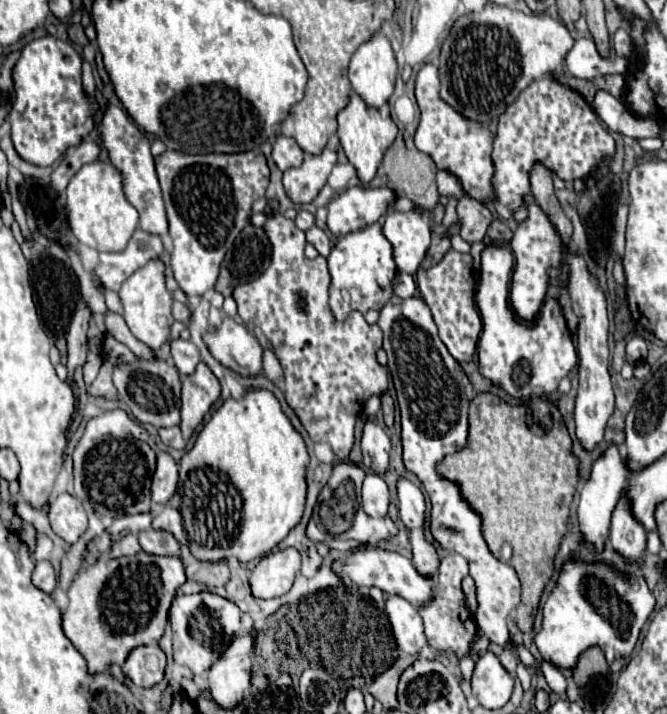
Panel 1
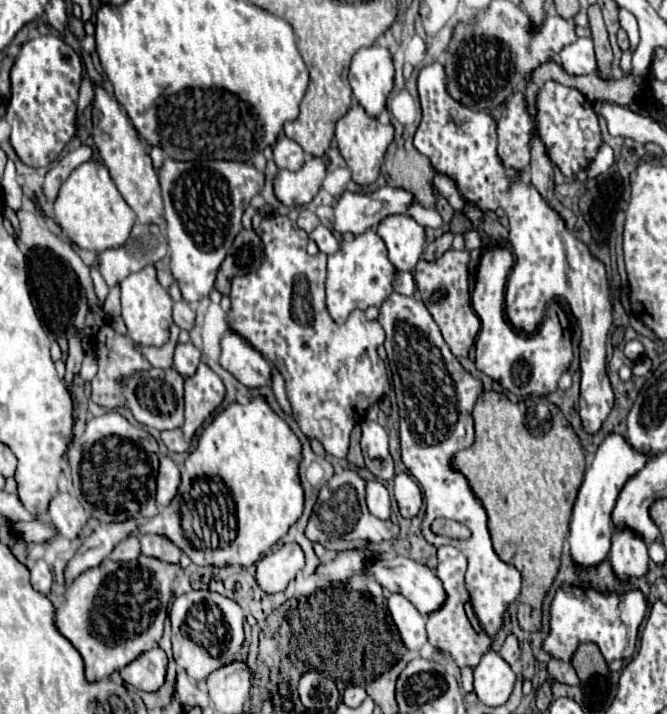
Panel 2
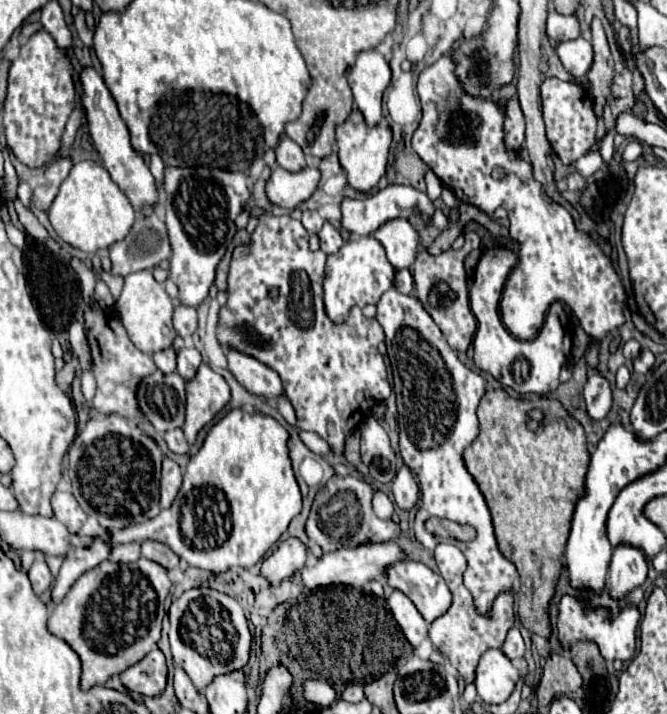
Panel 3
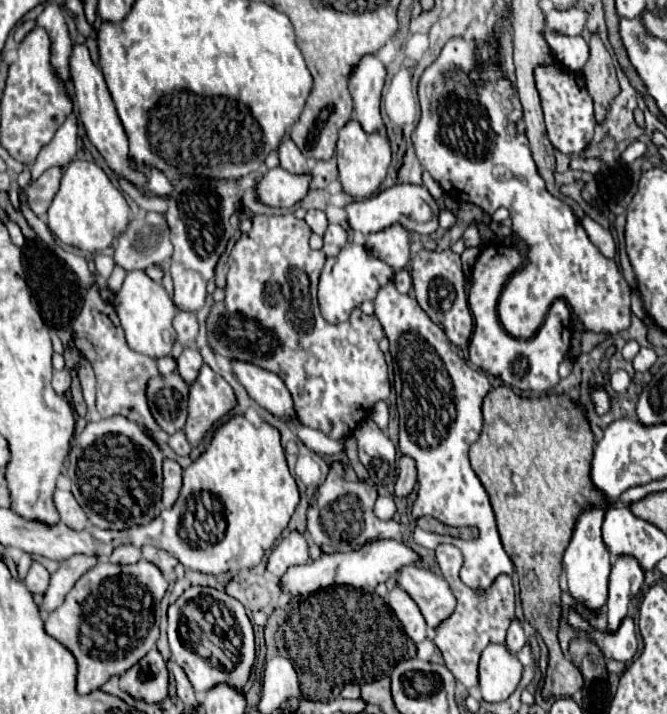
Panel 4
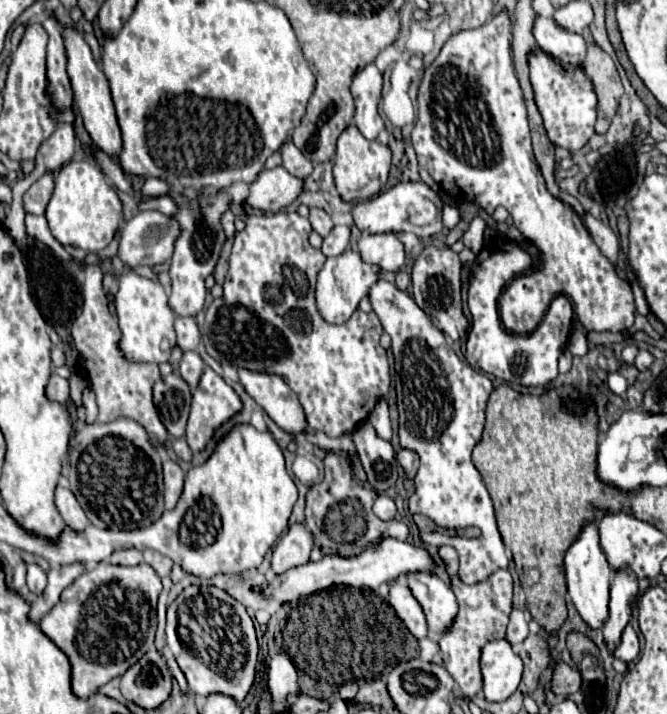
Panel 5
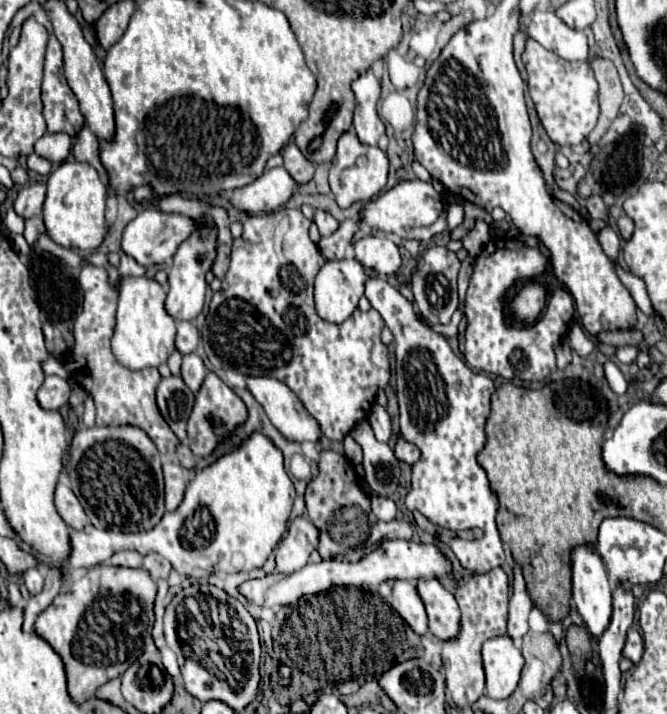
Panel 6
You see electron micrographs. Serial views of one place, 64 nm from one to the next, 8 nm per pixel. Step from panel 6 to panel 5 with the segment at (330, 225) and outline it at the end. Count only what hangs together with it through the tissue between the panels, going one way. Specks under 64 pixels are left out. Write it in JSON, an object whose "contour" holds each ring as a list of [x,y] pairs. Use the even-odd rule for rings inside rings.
{"contour":[[[312,208],[312,210],[310,210],[310,224],[312,224],[312,228],[314,228],[322,238],[328,236],[328,232],[334,228],[332,218],[330,218],[324,210],[320,210],[320,208]]]}

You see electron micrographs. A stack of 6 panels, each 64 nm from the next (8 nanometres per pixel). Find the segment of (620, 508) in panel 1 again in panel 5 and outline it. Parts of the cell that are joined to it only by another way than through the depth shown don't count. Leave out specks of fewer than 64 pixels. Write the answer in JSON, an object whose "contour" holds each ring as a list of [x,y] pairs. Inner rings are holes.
{"contour":[[[630,570],[614,572],[614,580],[610,586],[610,616],[604,624],[604,642],[610,656],[616,644],[620,644],[620,636],[632,618],[636,594],[638,594],[638,578]]]}

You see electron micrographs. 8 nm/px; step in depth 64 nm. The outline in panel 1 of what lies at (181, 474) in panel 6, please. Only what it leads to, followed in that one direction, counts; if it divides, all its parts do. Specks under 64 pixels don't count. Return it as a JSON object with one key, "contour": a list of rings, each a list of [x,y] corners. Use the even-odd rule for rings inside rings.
{"contour":[[[158,452],[158,464],[152,478],[152,502],[166,504],[178,486],[178,466],[170,454]]]}

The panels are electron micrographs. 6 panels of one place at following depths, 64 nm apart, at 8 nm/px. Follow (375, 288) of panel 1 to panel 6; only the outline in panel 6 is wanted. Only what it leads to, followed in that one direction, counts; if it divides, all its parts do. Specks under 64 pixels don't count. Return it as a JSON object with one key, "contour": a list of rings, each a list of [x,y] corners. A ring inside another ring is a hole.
{"contour":[[[344,258],[344,260],[328,260],[314,282],[314,302],[316,302],[316,312],[322,320],[332,322],[332,324],[342,324],[350,314],[358,308],[358,300],[364,294],[364,282],[366,282],[366,272],[364,266],[354,260],[354,258]]]}

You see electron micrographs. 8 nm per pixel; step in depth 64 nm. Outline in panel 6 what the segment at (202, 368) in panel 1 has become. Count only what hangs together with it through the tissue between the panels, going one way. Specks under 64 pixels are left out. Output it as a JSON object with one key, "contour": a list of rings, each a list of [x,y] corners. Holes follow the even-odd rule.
{"contour":[[[208,372],[200,392],[196,394],[196,402],[194,402],[194,410],[190,414],[188,420],[188,444],[192,448],[192,452],[200,458],[206,458],[214,452],[214,448],[234,432],[236,426],[244,424],[248,418],[248,408],[246,404],[234,394],[234,390],[230,386],[226,386],[214,372]]]}

